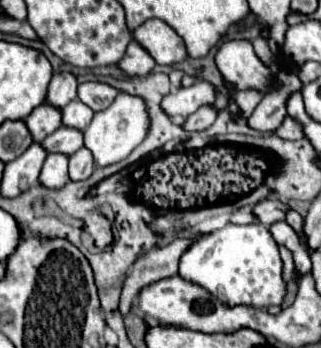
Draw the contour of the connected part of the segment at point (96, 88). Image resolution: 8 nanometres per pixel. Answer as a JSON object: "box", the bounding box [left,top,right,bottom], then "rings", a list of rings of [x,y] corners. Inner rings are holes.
{"box":[78,82,118,112],"rings":[[[84,82],[78,86],[80,102],[84,102],[94,112],[106,110],[114,102],[116,94],[118,94],[118,90],[114,90],[108,84],[102,84],[102,82]]]}

